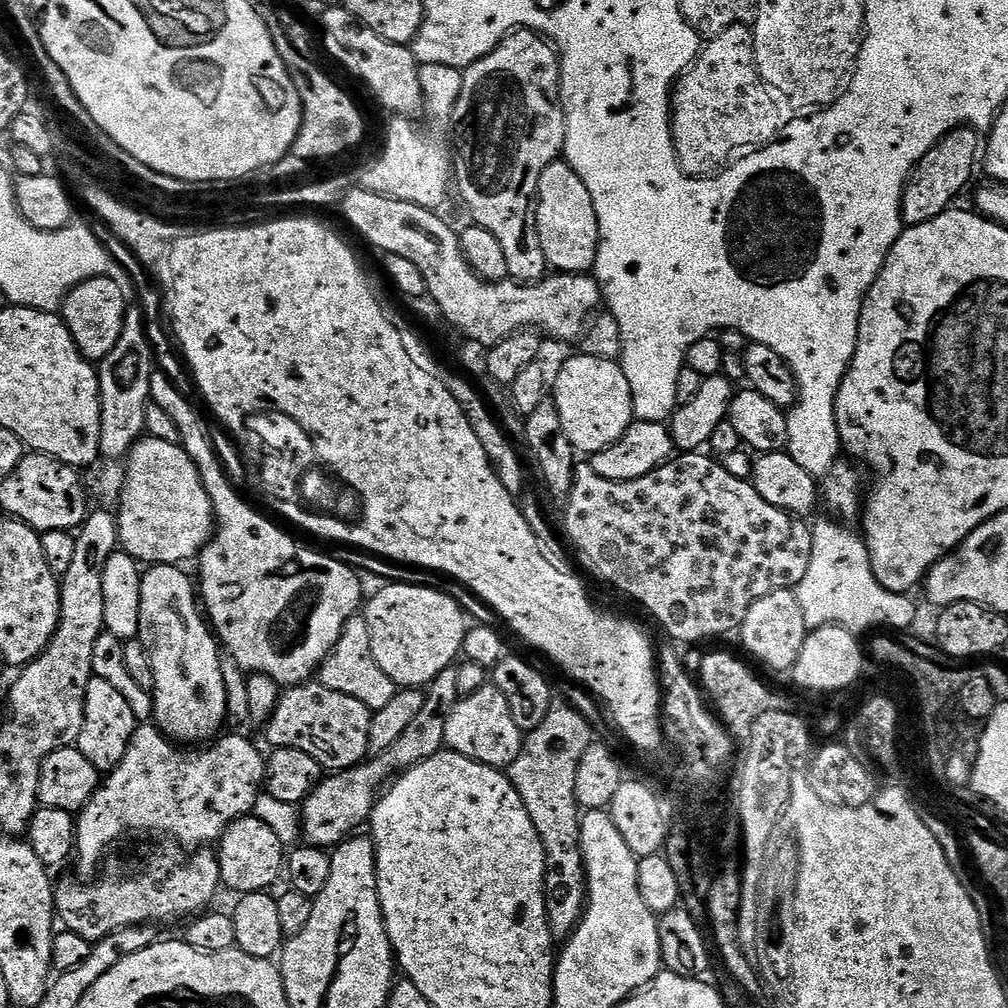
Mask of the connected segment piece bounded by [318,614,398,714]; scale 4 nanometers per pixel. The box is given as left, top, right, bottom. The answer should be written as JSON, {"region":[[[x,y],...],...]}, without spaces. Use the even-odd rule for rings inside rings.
{"region":[[[363,615],[351,616],[345,622],[338,642],[320,665],[318,683],[330,690],[338,690],[338,694],[358,698],[358,702],[362,702],[362,706],[374,714],[380,714],[383,708],[391,706],[392,699],[398,695],[398,689],[390,674],[386,674],[386,670],[382,670],[374,658],[374,650],[370,646],[370,626]]]}

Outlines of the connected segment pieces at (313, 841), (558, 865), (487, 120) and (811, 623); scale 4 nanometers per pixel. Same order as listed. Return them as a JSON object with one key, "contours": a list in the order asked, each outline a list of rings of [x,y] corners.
{"contours":[[[[458,667],[442,670],[442,674],[438,674],[438,678],[427,685],[424,694],[424,705],[413,714],[412,721],[401,730],[400,737],[389,746],[388,752],[381,756],[373,755],[367,762],[357,764],[346,772],[338,772],[321,779],[318,787],[304,799],[299,809],[300,831],[311,847],[331,850],[343,840],[349,839],[359,829],[356,827],[371,817],[372,808],[389,781],[399,777],[400,773],[407,772],[415,764],[424,764],[426,758],[434,758],[445,751],[447,712],[454,710],[456,701],[460,699]]],[[[553,706],[540,726],[523,737],[520,753],[506,769],[506,778],[518,790],[520,803],[526,806],[528,820],[534,822],[539,843],[544,846],[544,919],[550,926],[553,941],[564,942],[576,931],[588,903],[588,878],[584,874],[584,859],[580,849],[580,817],[582,809],[576,800],[574,782],[578,778],[578,762],[594,743],[592,728],[580,712],[572,708]]],[[[516,30],[504,41],[497,43],[490,54],[486,54],[478,62],[474,62],[464,72],[462,90],[458,94],[458,102],[454,106],[452,116],[456,120],[456,152],[454,148],[454,188],[460,191],[460,196],[464,199],[464,204],[468,207],[468,212],[472,215],[471,223],[478,228],[490,230],[494,238],[498,238],[498,243],[506,254],[506,270],[509,277],[519,280],[521,284],[534,284],[538,280],[544,279],[549,271],[546,262],[546,254],[542,254],[542,242],[538,238],[536,229],[536,214],[534,211],[534,201],[536,198],[536,187],[542,178],[542,170],[546,166],[557,163],[564,155],[564,143],[566,142],[566,118],[564,117],[564,105],[560,103],[560,57],[553,45],[539,32],[527,30]]],[[[827,519],[811,525],[810,570],[806,570],[806,578],[802,578],[802,582],[794,589],[808,629],[834,627],[861,634],[871,628],[888,630],[884,628],[910,627],[916,620],[916,604],[908,600],[912,598],[886,590],[886,586],[874,578],[868,545],[857,533],[855,536],[846,529],[849,527],[843,523]]]]}

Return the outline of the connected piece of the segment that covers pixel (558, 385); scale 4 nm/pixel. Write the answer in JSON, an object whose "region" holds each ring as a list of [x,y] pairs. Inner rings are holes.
{"region":[[[575,355],[554,376],[554,399],[566,438],[570,438],[577,453],[591,454],[621,440],[624,431],[634,422],[630,382],[626,382],[626,374],[617,361]]]}

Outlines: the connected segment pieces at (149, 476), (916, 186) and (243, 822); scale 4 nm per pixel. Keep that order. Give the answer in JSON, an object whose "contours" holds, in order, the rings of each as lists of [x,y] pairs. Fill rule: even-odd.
{"contours":[[[[145,435],[132,448],[132,453],[126,461],[124,489],[120,491],[118,501],[118,527],[119,547],[144,566],[154,564],[180,566],[185,563],[183,560],[195,561],[200,551],[208,545],[214,531],[212,503],[194,462],[184,453],[180,444],[162,442],[162,438]]],[[[967,126],[948,132],[916,163],[916,169],[904,186],[904,197],[900,203],[900,218],[911,226],[930,222],[938,214],[949,211],[957,203],[956,195],[972,180],[972,171],[978,168],[978,157],[982,152],[982,140],[977,129]]],[[[253,814],[238,818],[225,830],[218,841],[220,858],[220,883],[225,889],[243,894],[246,892],[266,892],[275,889],[276,879],[281,879],[286,868],[286,846],[279,840],[270,827]]]]}

